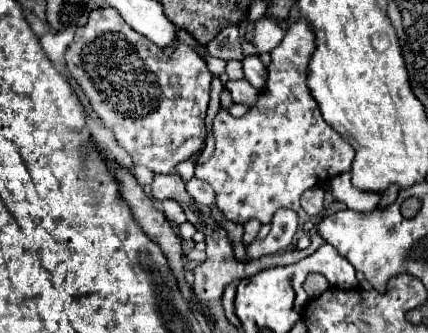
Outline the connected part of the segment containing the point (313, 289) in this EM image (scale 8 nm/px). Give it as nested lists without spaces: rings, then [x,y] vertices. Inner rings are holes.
[[[310,273],[304,281],[304,291],[308,293],[308,297],[318,297],[322,295],[322,291],[328,289],[328,281],[324,275],[320,273]]]

